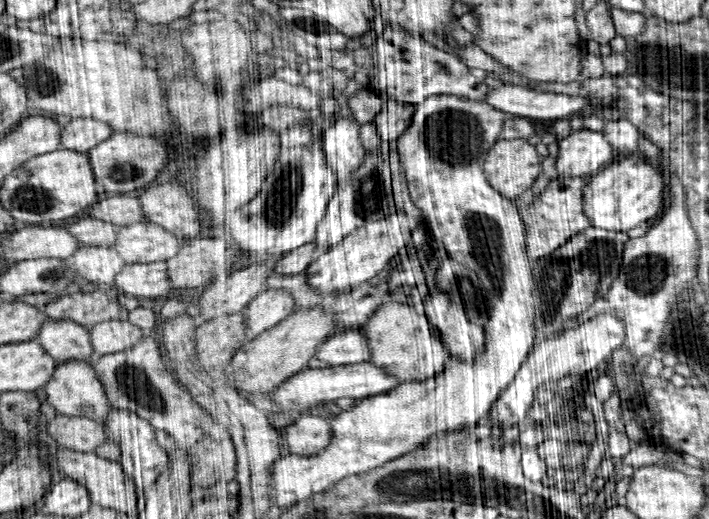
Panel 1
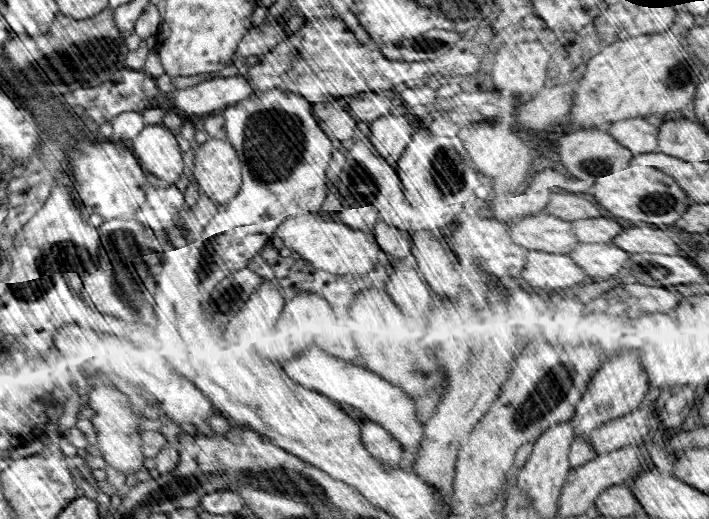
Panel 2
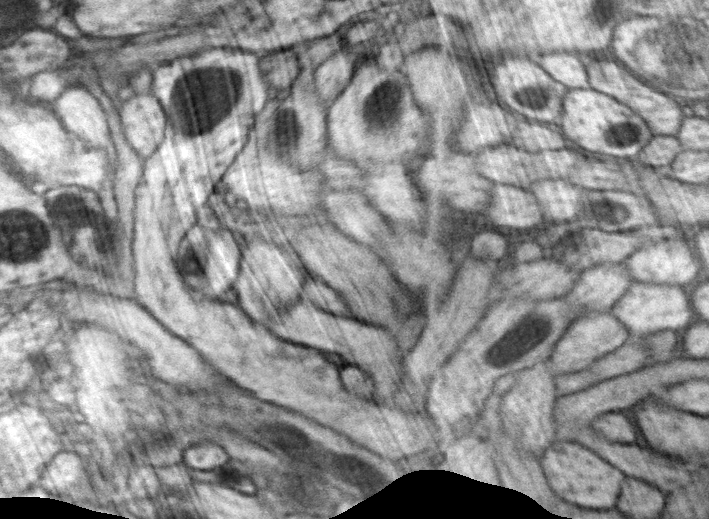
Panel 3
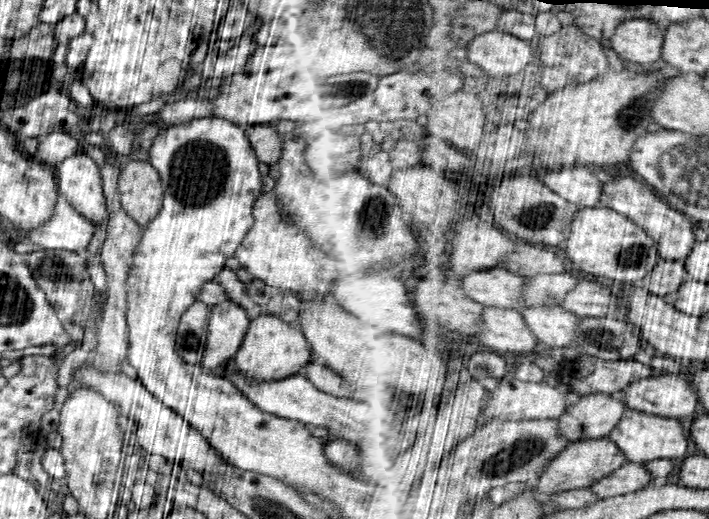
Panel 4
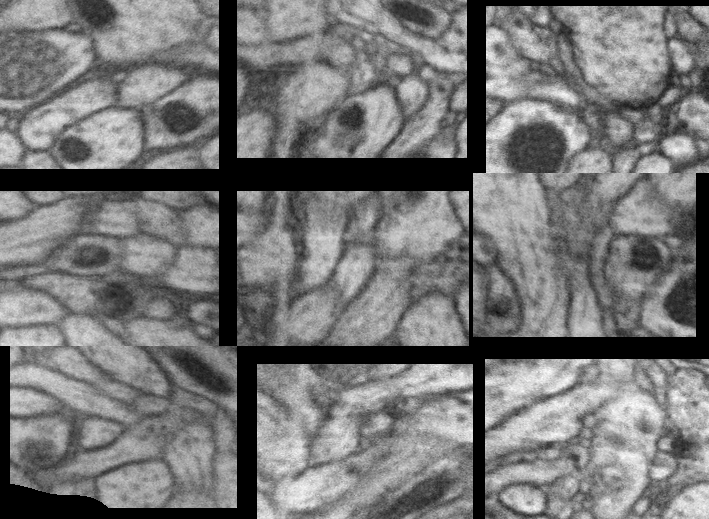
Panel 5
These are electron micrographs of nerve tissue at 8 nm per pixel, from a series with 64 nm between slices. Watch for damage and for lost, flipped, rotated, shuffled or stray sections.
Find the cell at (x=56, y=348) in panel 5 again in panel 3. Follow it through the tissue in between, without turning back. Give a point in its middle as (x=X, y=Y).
(x=626, y=359)

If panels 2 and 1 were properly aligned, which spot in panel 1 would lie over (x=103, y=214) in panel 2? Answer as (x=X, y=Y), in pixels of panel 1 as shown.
(x=627, y=225)

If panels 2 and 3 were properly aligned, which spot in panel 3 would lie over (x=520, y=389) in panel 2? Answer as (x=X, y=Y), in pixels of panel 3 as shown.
(x=496, y=328)

